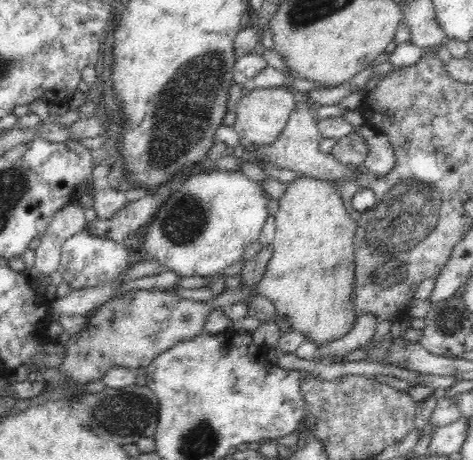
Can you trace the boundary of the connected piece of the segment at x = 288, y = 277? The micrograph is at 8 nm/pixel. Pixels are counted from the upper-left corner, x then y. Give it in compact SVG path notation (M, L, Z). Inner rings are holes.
M297 174L286 183L286 190L278 201L275 213L275 236L271 246L273 256L255 291L267 297L276 308L278 317L286 317L292 331L303 333L305 340L317 346L341 339L353 328L356 321L352 310L354 299L354 238L357 223L345 208L344 200L335 182Z

